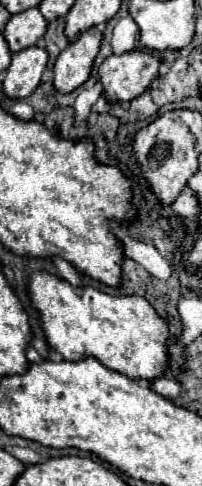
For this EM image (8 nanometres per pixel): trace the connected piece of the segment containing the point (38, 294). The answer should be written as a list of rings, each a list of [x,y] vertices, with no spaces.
[[[36,271],[30,277],[30,299],[42,315],[42,327],[48,345],[58,351],[66,361],[96,357],[104,367],[118,371],[130,379],[142,379],[148,383],[162,377],[168,369],[168,323],[144,297],[120,297],[100,293],[92,287],[72,287],[68,281],[58,281],[44,271]]]

